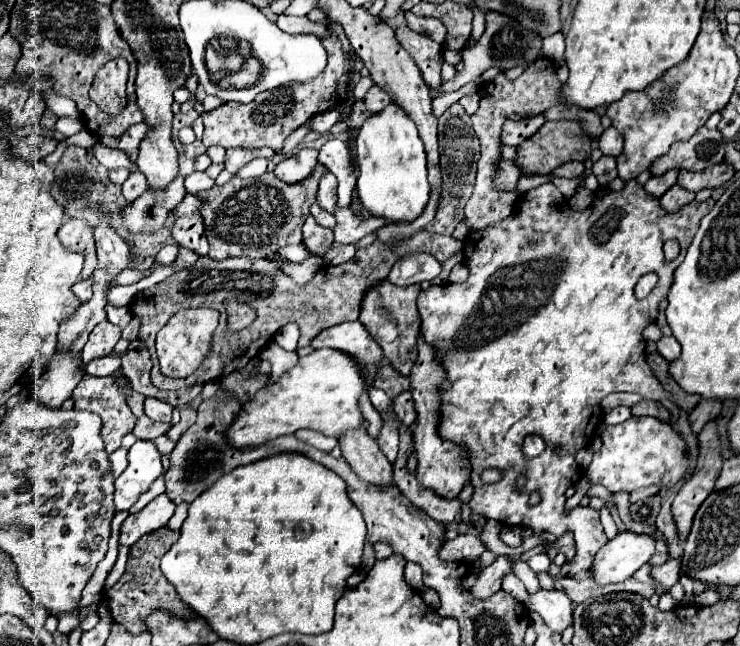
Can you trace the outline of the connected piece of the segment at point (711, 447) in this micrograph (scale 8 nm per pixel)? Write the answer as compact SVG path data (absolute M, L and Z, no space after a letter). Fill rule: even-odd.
M709 420L699 432L697 468L693 470L689 482L679 490L677 498L673 500L673 516L677 520L681 540L685 540L685 536L689 534L697 508L713 492L721 466L723 466L723 454L721 454L721 442L717 432L717 420Z

